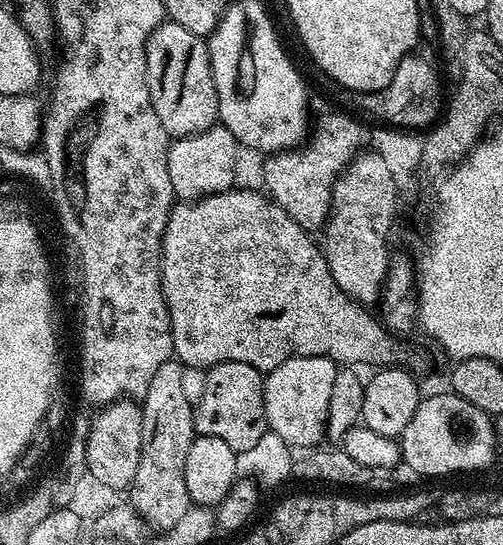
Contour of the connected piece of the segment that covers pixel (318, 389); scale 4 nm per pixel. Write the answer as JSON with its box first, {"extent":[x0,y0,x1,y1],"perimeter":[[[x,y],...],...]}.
{"extent":[263,357,338,449],"perimeter":[[[301,357],[282,362],[266,374],[263,382],[263,404],[270,432],[295,449],[318,446],[326,434],[329,396],[338,366],[329,358]]]}

